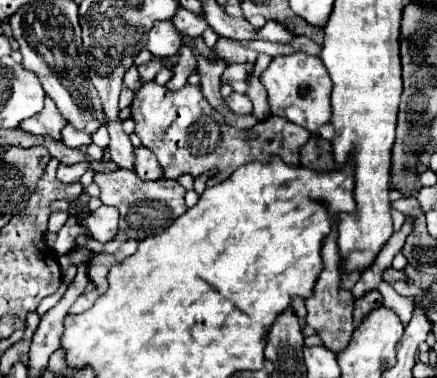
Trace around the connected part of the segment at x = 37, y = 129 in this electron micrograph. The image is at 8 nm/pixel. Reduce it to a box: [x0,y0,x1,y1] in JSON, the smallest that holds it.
[20,96,68,140]

